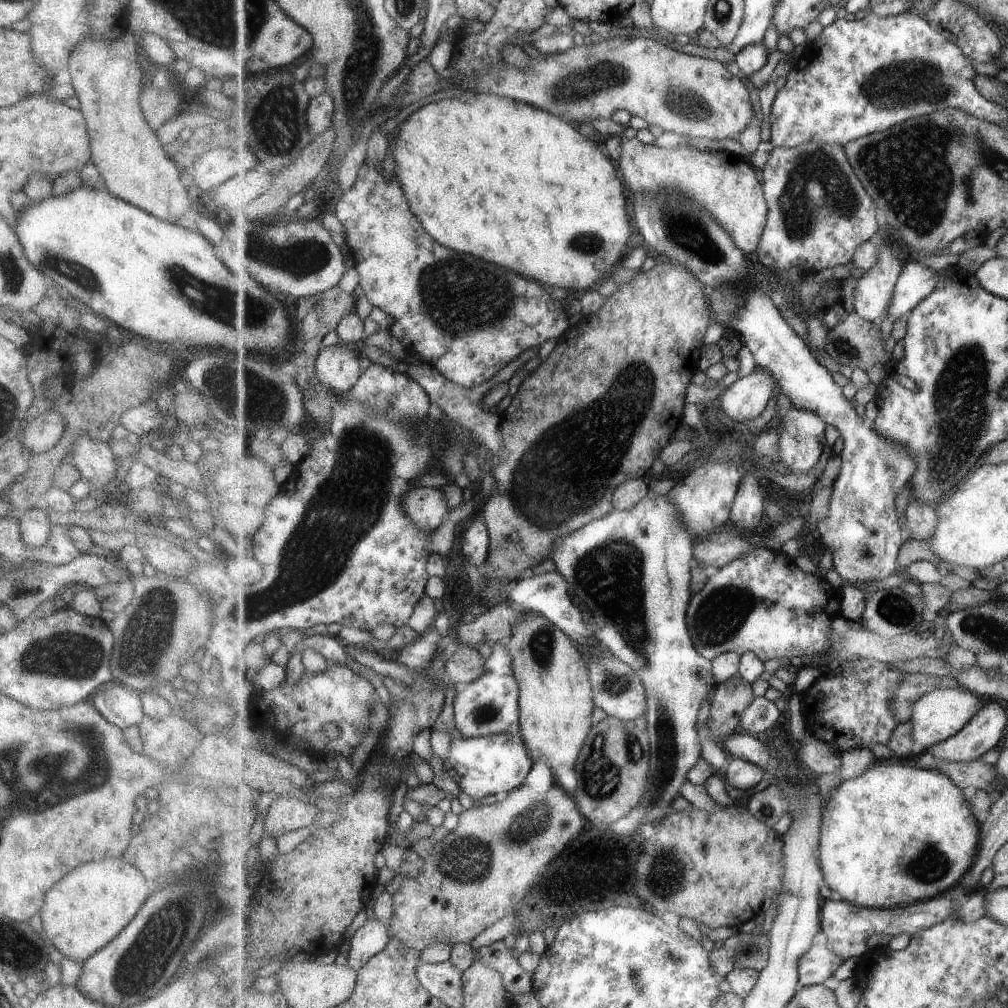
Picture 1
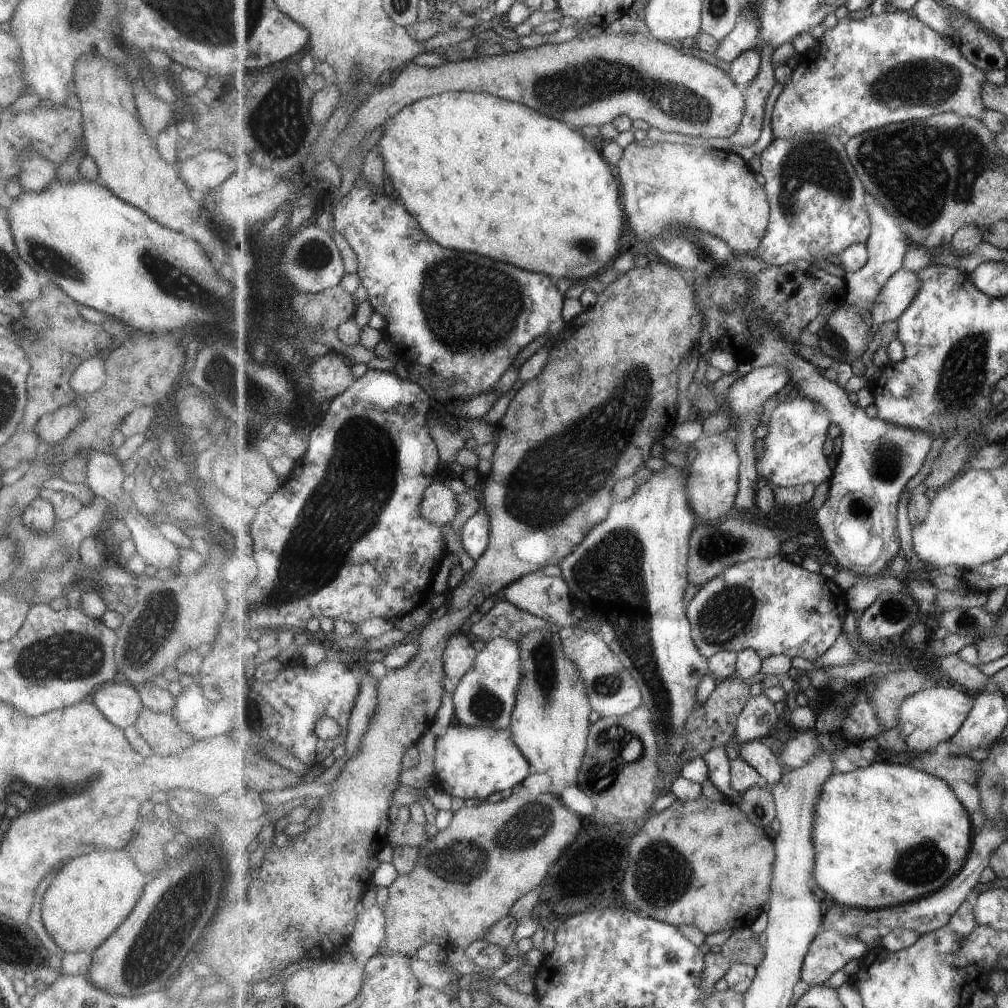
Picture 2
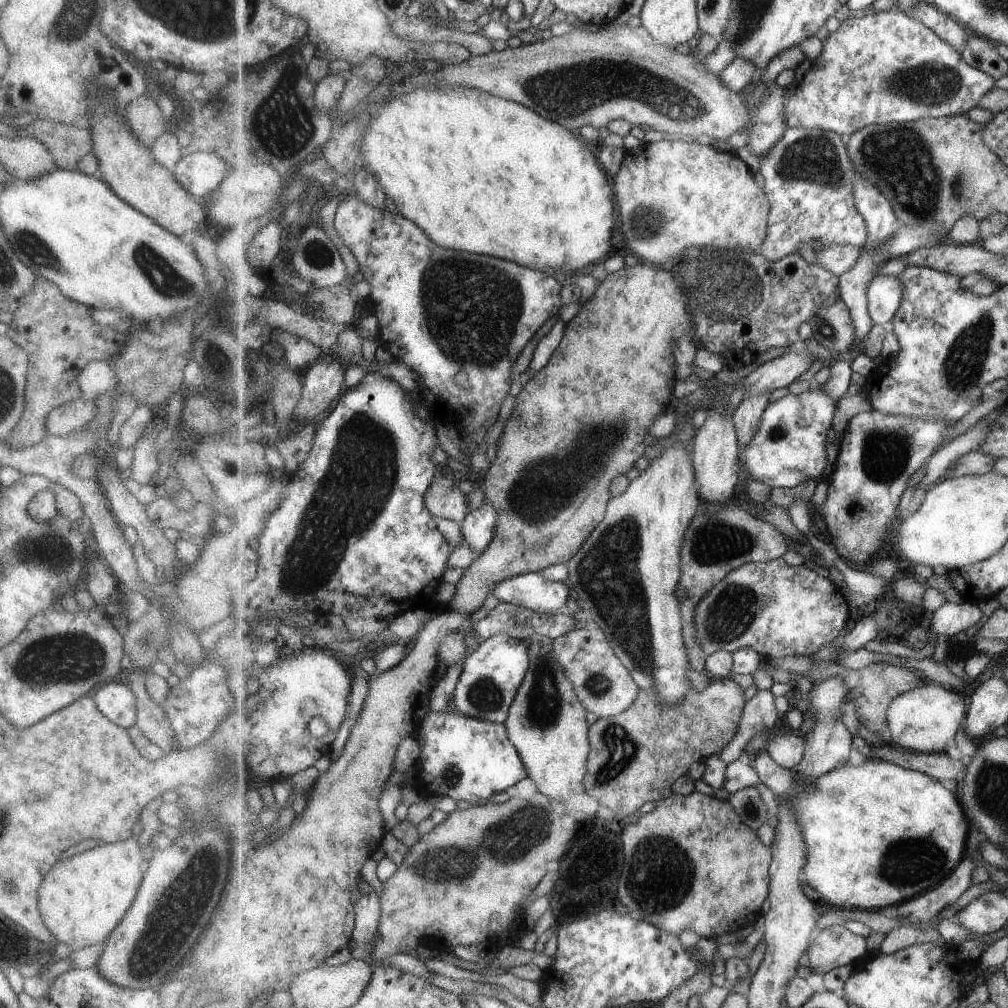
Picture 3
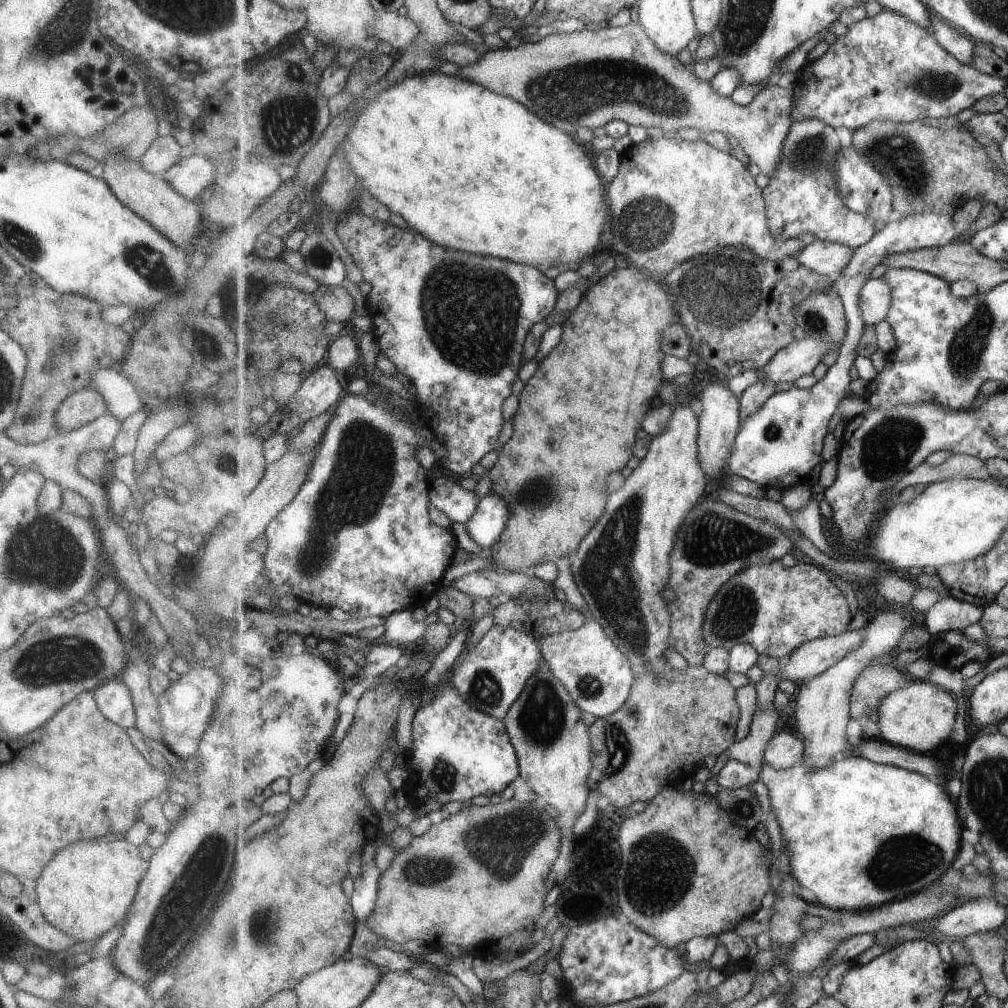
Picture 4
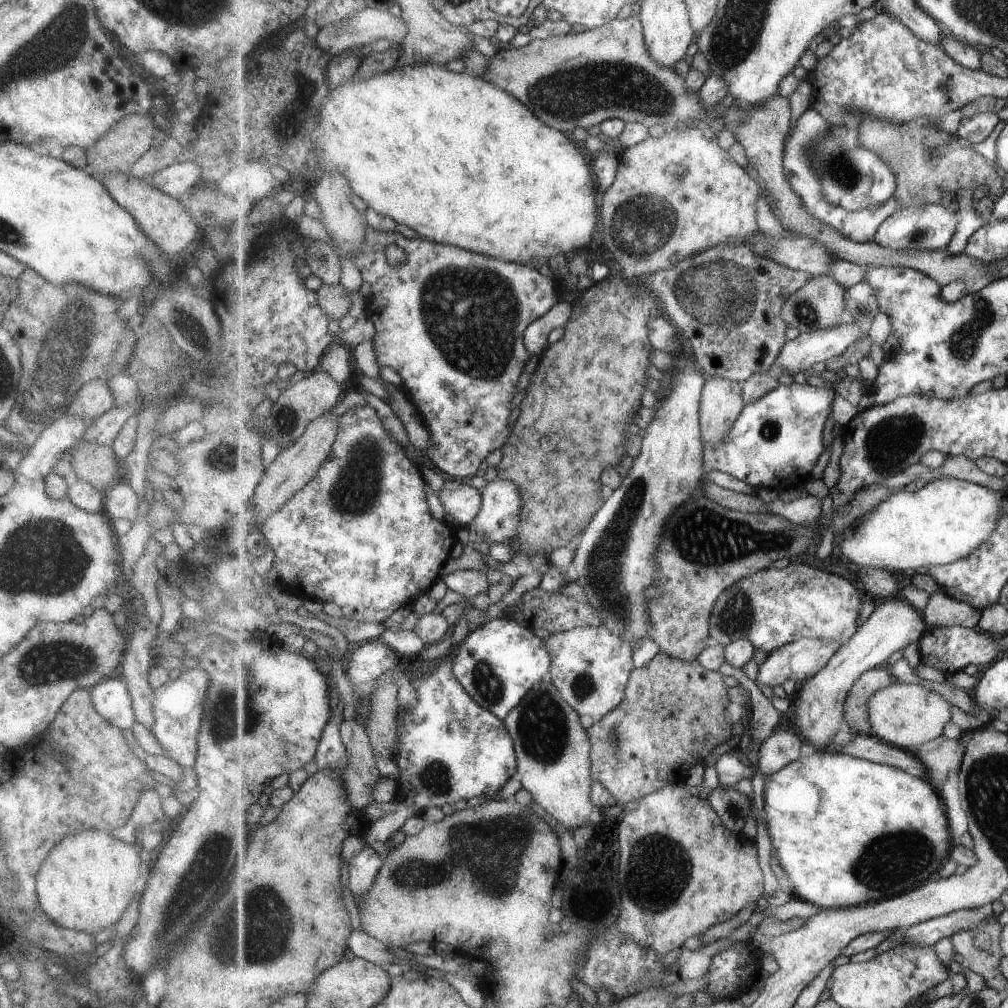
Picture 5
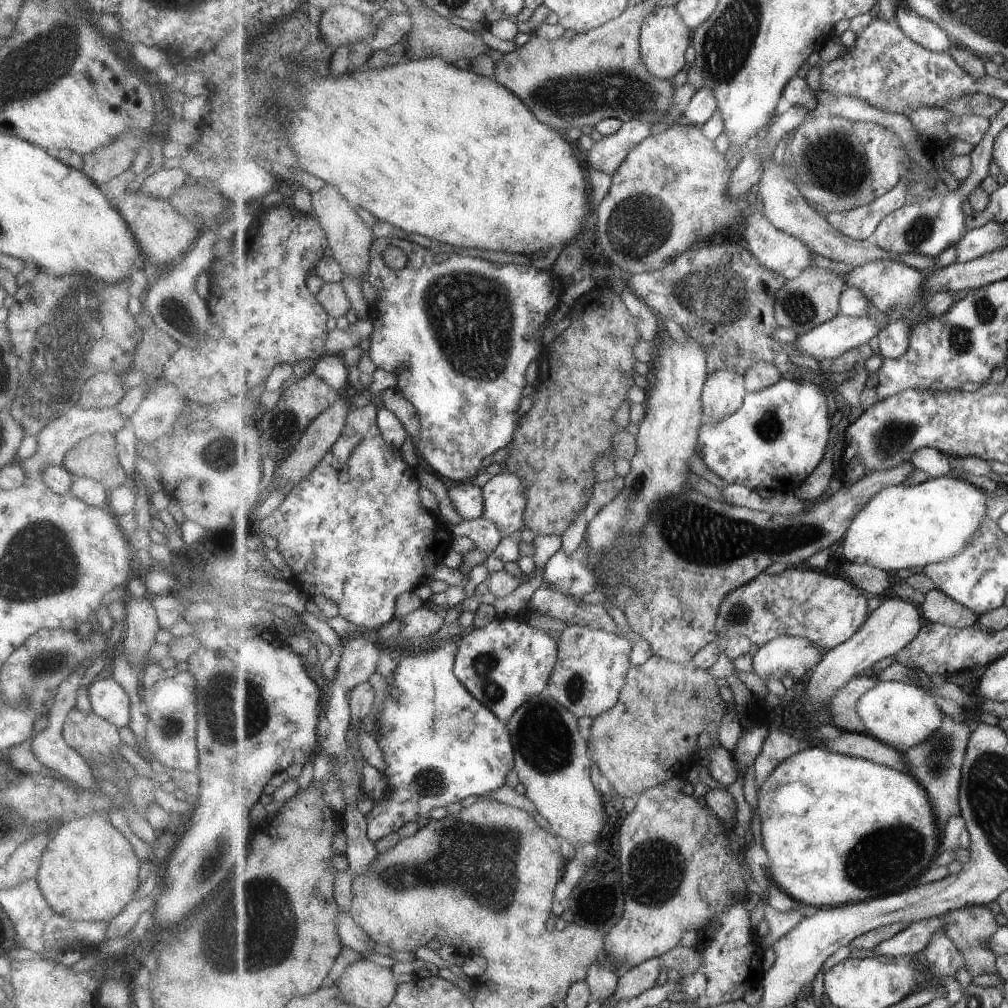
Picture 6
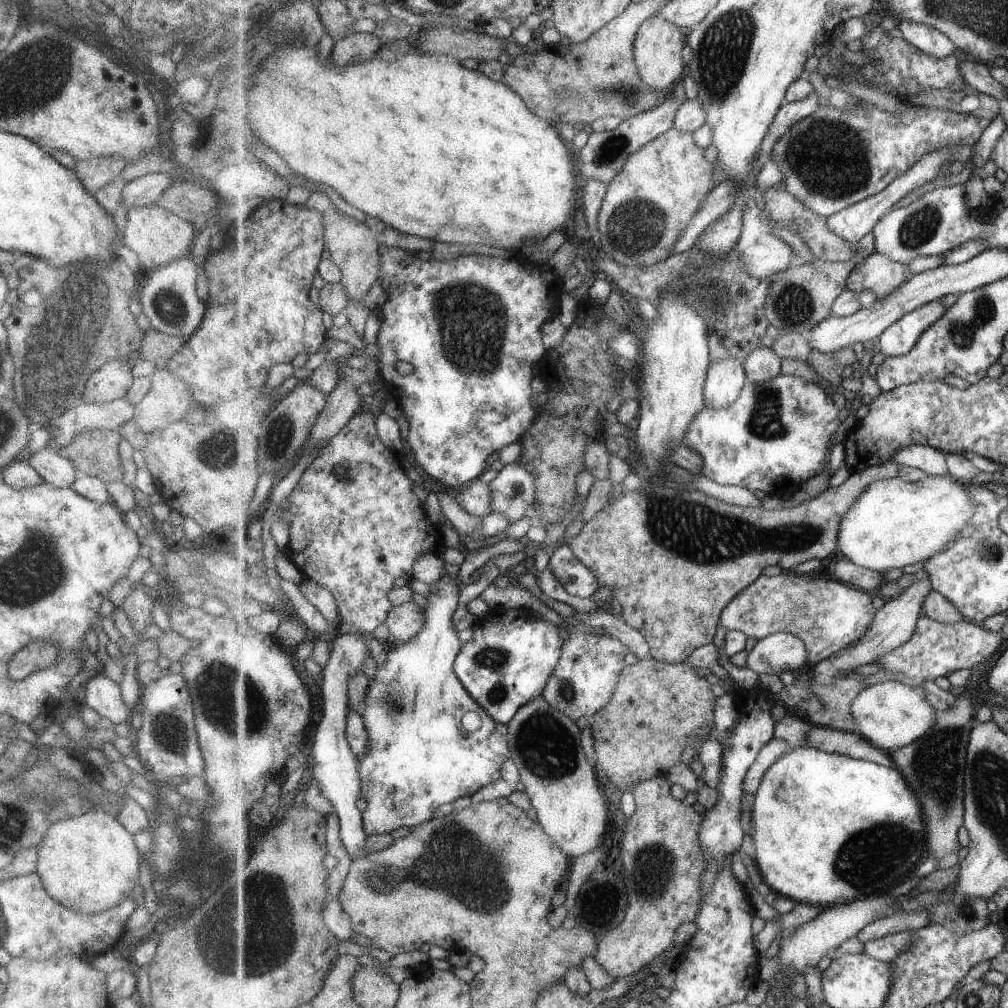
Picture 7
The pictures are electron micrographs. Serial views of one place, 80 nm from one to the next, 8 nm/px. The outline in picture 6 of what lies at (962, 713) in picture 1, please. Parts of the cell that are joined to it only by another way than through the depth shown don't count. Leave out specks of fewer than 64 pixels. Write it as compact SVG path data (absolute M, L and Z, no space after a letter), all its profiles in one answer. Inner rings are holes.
M881 681L866 692L858 704L860 715L865 721L865 734L891 745L905 753L931 738L943 724L945 713L937 698L923 687L905 684L902 681Z

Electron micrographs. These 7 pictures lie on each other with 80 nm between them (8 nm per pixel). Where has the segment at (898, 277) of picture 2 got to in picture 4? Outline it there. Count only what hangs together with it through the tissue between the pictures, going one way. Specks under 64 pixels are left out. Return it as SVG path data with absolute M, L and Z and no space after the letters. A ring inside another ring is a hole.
M881 277L869 279L861 289L861 310L868 325L887 320L893 300L893 289Z

